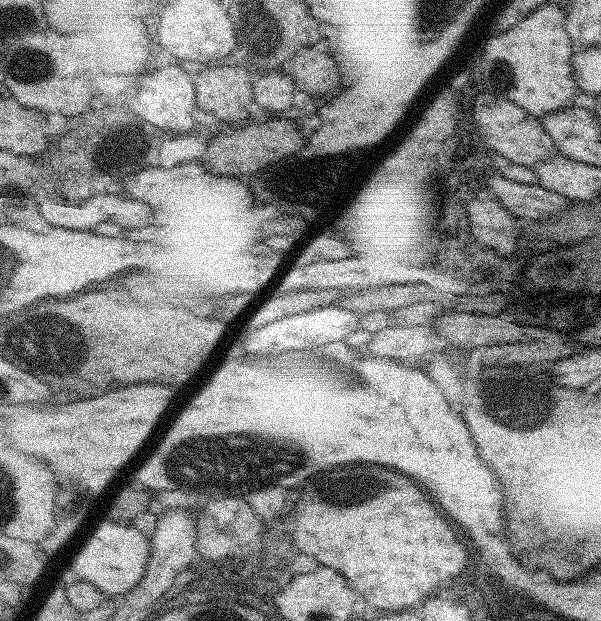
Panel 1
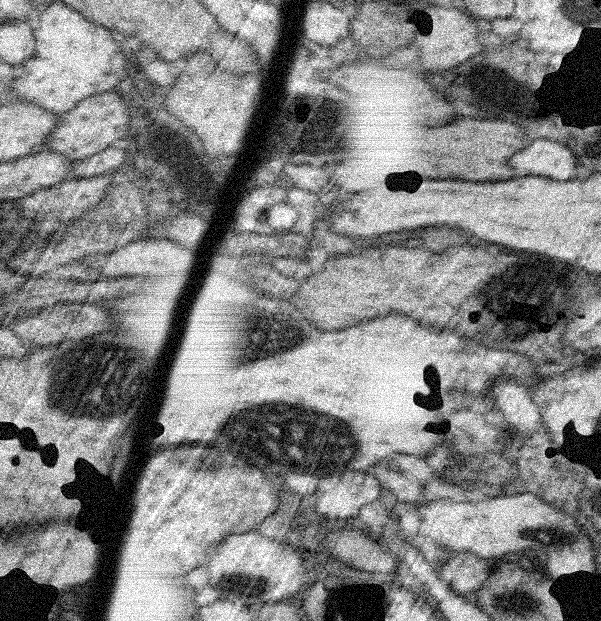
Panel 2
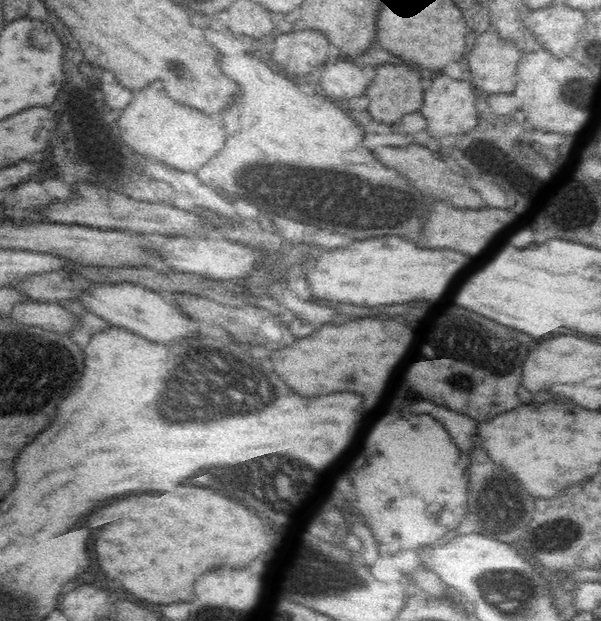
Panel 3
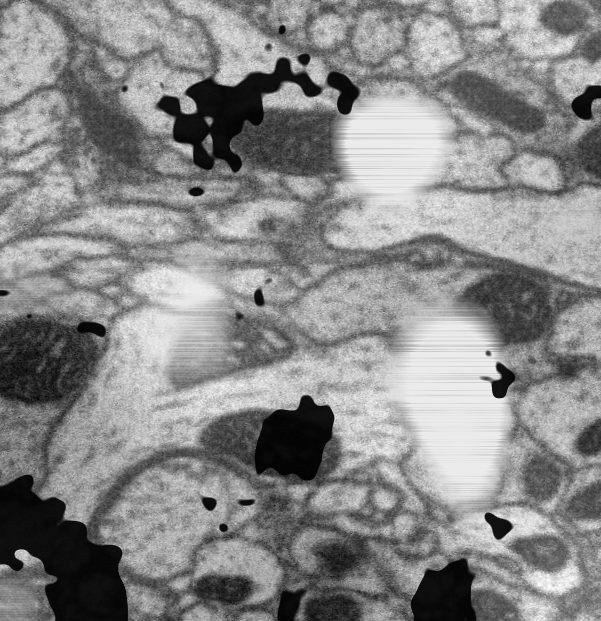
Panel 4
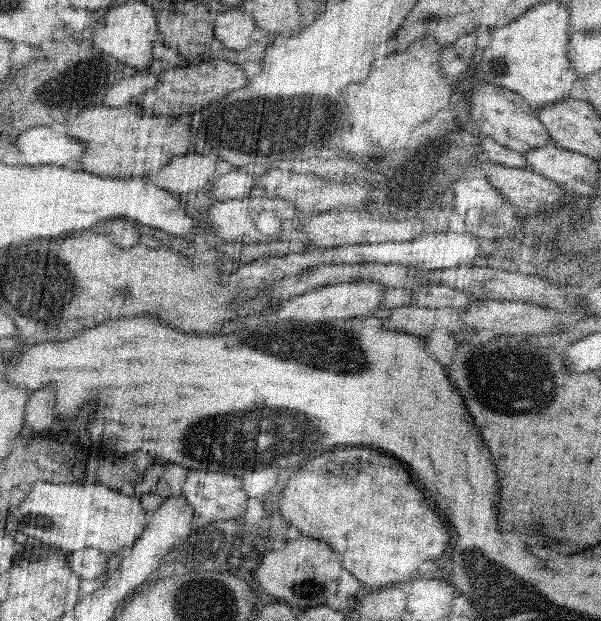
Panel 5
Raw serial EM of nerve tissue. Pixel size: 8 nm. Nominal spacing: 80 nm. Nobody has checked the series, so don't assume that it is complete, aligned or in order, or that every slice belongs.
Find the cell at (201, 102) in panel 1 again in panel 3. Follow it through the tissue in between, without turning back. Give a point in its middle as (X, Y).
(397, 91)

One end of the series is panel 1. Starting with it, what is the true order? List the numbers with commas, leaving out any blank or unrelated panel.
1, 5, 2, 4, 3

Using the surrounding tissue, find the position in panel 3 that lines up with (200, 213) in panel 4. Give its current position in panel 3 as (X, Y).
(192, 250)

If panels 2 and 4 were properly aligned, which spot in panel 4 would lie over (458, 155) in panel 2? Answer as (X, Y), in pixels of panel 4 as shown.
(446, 166)

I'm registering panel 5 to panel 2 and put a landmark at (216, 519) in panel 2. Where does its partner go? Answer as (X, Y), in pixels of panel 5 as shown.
(335, 522)

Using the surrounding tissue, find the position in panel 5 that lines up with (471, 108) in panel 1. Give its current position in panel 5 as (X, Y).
(463, 92)

